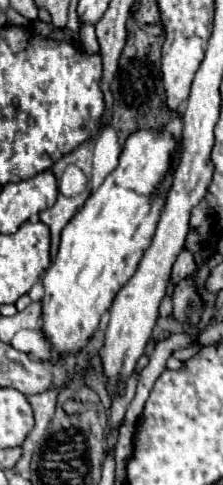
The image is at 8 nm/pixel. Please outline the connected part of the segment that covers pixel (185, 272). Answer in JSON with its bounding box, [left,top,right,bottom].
[171,249,195,285]

